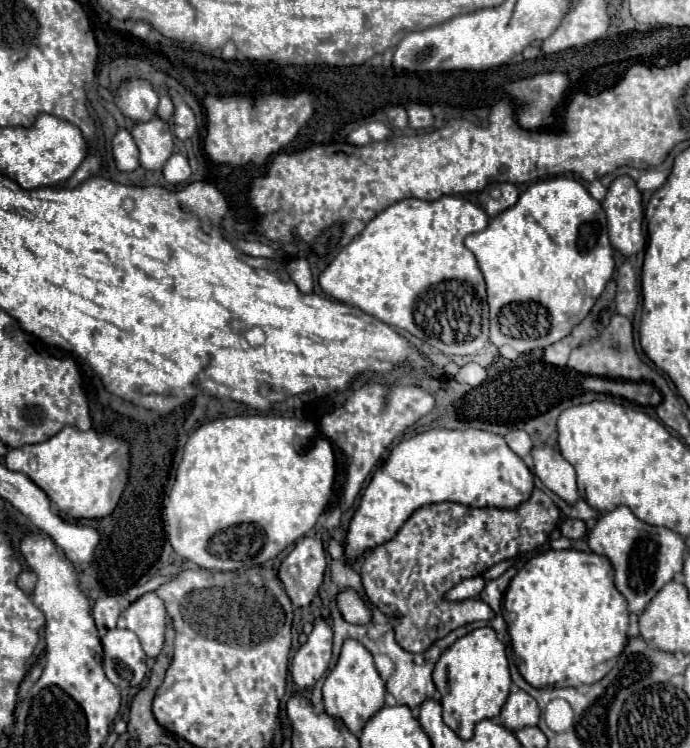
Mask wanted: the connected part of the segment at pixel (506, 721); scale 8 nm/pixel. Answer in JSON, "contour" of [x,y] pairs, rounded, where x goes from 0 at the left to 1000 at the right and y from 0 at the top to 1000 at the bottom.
{"contour":[[[752,922],[746,928],[738,928],[732,944],[726,947],[723,965],[735,976],[746,979],[746,976],[755,976],[764,971],[778,971],[781,955],[784,952],[781,952],[778,939],[772,939],[772,933],[764,925]]]}

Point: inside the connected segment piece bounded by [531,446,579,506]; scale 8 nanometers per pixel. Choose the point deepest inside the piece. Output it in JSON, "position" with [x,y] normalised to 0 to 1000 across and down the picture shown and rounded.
{"position":[809,635]}

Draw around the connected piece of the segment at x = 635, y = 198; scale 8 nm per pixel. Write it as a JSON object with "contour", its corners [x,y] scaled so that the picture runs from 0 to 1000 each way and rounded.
{"contour":[[[897,235],[886,243],[880,262],[874,267],[874,281],[880,286],[883,324],[903,342],[917,342],[935,332],[932,318],[932,275],[929,257],[920,241],[912,235]]]}

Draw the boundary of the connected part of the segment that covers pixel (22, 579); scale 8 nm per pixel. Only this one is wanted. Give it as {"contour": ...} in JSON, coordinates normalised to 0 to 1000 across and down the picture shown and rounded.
{"contour":[[[45,762],[30,765],[28,773],[25,773],[25,783],[28,783],[33,791],[39,791],[39,794],[45,794],[45,789],[51,786],[51,778],[54,778],[54,773],[51,773],[51,767],[48,767]]]}

